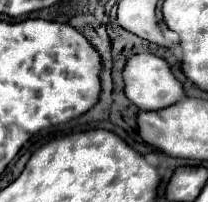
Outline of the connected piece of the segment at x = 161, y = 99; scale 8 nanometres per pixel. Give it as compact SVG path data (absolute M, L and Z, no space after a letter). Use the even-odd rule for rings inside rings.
M151 53L133 55L123 69L123 79L125 95L143 111L171 107L185 99L185 89L173 77L169 63Z

